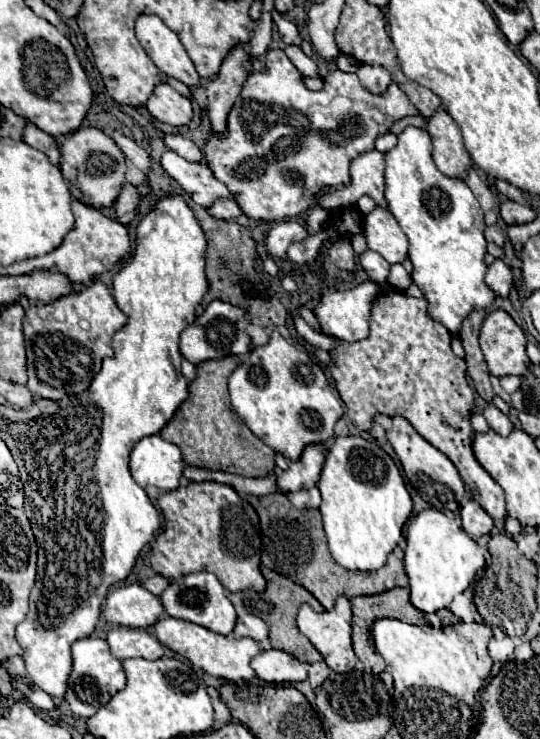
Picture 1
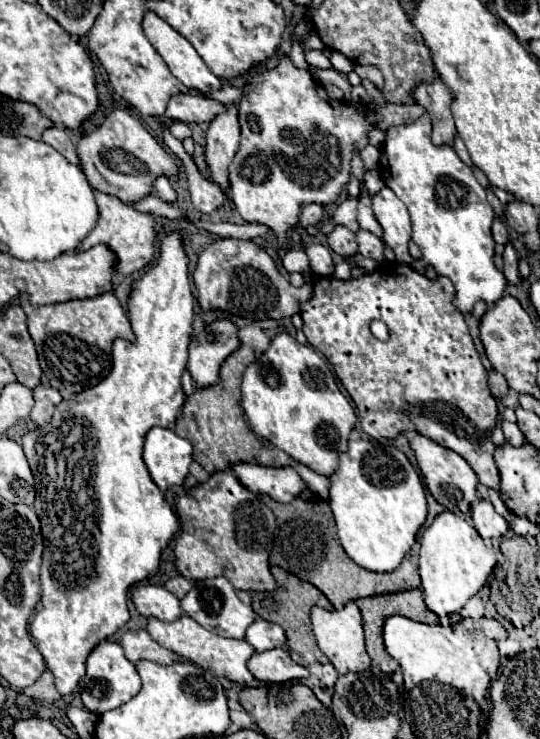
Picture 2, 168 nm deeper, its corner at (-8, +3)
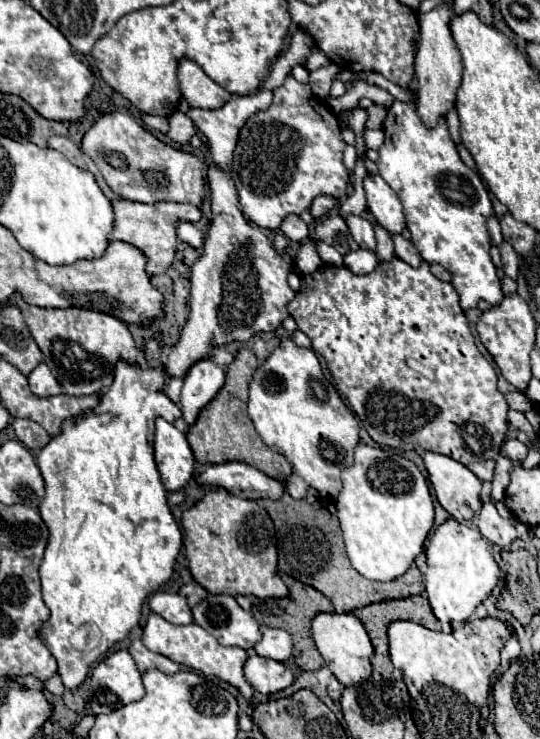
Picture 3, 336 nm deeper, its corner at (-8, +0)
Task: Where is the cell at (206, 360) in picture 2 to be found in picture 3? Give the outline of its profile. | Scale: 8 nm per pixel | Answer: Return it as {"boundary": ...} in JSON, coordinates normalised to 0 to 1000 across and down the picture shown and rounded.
{"boundary":[[[372,487],[350,501],[335,530],[335,558],[350,576],[365,568],[372,552],[380,552],[398,539],[413,517],[417,503],[394,493],[394,487]]]}

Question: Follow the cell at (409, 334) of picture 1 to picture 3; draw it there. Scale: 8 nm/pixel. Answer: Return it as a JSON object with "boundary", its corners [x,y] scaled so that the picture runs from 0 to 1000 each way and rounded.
{"boundary":[[[731,346],[720,355],[702,355],[702,360],[687,371],[672,371],[672,373],[654,371],[639,360],[598,357],[591,365],[557,373],[557,392],[531,411],[531,419],[543,428],[543,433],[550,436],[554,447],[572,455],[580,474],[602,484],[602,493],[606,493],[617,514],[624,517],[624,528],[628,528],[631,539],[650,547],[650,552],[665,563],[672,579],[683,585],[683,590],[702,604],[720,604],[720,606],[739,606],[739,609],[769,609],[769,598],[772,598],[772,604],[780,604],[783,609],[824,614],[824,617],[861,628],[876,641],[883,641],[887,650],[913,650],[917,625],[928,614],[928,601],[935,598],[935,590],[939,590],[939,555],[943,555],[943,549],[935,544],[935,536],[920,525],[920,506],[917,506],[913,495],[894,484],[894,479],[880,468],[876,452],[869,447],[869,436],[850,414],[846,392],[839,390],[839,384],[817,382],[813,376],[806,376],[794,368],[791,355],[780,355],[776,363],[765,363],[761,357],[754,357]]]}

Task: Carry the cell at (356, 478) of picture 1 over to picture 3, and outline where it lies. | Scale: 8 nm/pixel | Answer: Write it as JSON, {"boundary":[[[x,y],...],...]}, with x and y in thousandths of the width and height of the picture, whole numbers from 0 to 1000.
{"boundary":[[[665,601],[657,606],[657,628],[631,639],[631,652],[635,652],[635,663],[624,671],[624,698],[631,706],[643,752],[654,769],[669,779],[706,788],[720,788],[746,779],[757,771],[757,766],[769,760],[769,755],[783,747],[783,733],[806,701],[802,677],[787,644],[761,622],[746,620],[731,609]]]}

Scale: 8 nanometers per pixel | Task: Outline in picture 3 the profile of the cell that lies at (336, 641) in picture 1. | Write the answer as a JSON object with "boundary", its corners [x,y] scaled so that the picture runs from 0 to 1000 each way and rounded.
{"boundary":[[[587,831],[580,836],[580,866],[602,899],[635,928],[654,928],[687,917],[683,890],[691,888],[691,874],[657,831]]]}

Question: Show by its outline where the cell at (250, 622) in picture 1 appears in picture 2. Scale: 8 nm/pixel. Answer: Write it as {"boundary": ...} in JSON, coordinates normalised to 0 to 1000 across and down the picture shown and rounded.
{"boundary":[[[476,838],[461,846],[454,867],[461,873],[472,876],[476,884],[494,881],[494,878],[509,878],[509,876],[524,876],[528,873],[528,859],[524,851],[513,843],[491,840],[491,838]]]}

